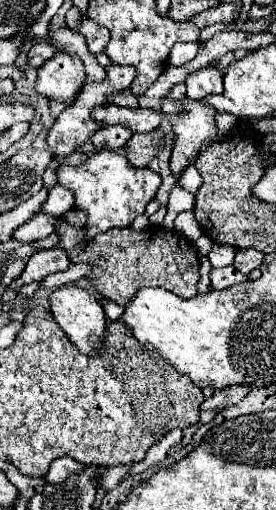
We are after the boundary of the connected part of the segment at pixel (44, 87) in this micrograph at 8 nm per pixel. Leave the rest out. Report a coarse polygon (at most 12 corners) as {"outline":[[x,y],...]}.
{"outline":[[58,51],[38,69],[36,91],[72,103],[86,83],[76,55]]}

